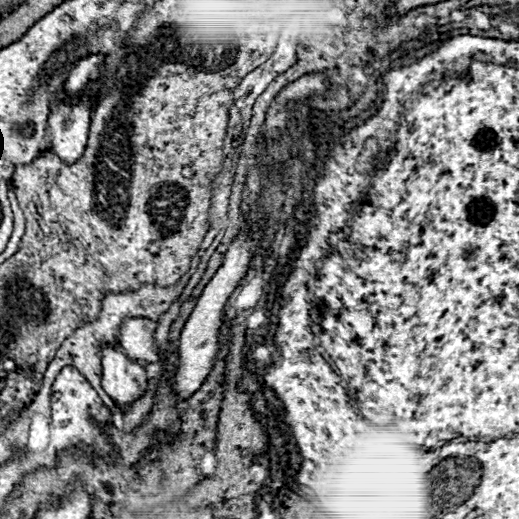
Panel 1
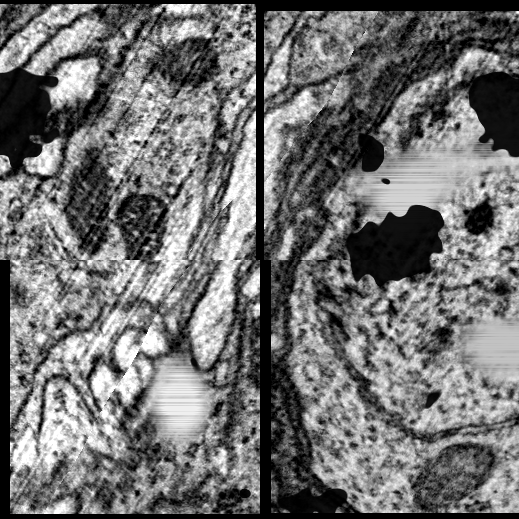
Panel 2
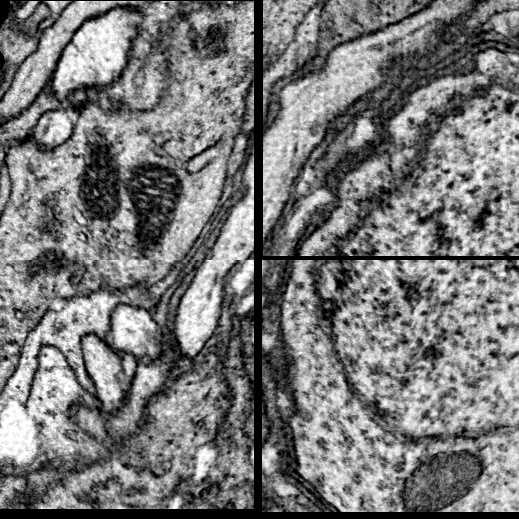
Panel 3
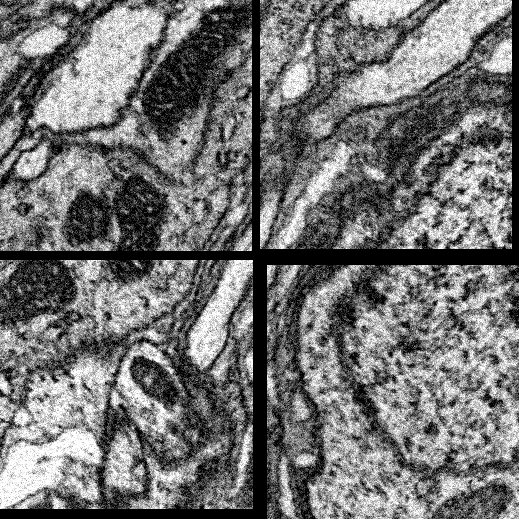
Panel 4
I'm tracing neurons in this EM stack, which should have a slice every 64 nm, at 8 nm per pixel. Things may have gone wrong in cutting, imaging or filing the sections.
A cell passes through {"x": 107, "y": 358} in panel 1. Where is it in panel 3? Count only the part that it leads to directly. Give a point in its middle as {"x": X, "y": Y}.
{"x": 106, "y": 367}

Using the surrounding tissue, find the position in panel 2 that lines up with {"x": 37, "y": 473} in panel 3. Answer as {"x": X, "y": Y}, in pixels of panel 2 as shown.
{"x": 65, "y": 491}

